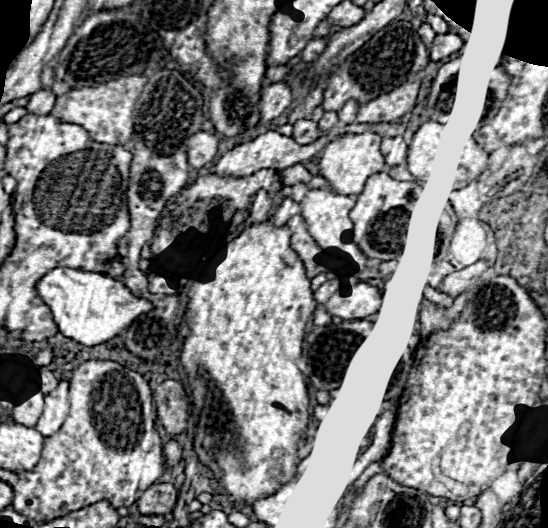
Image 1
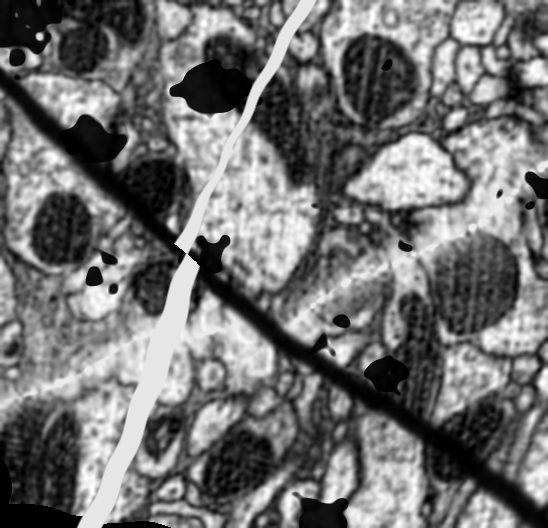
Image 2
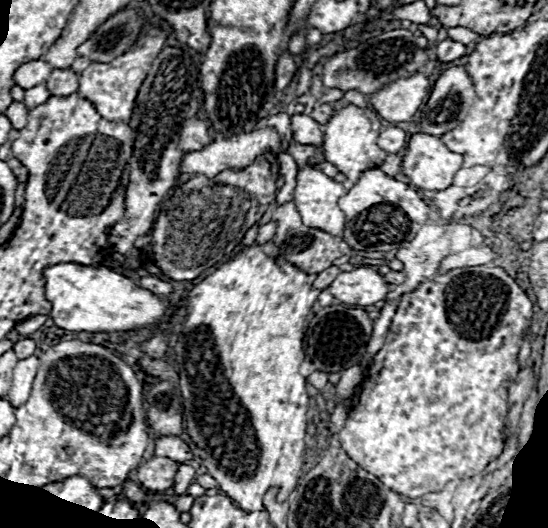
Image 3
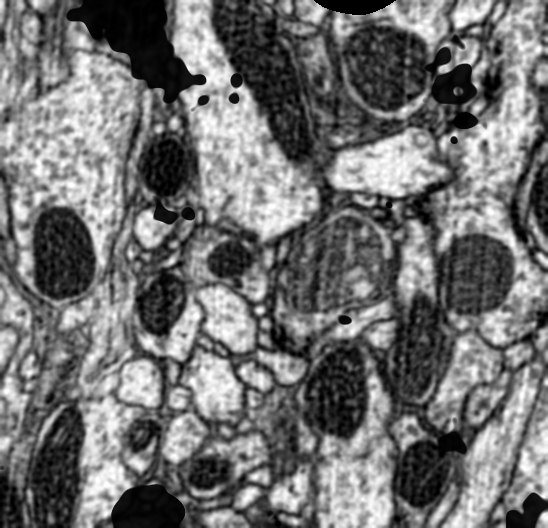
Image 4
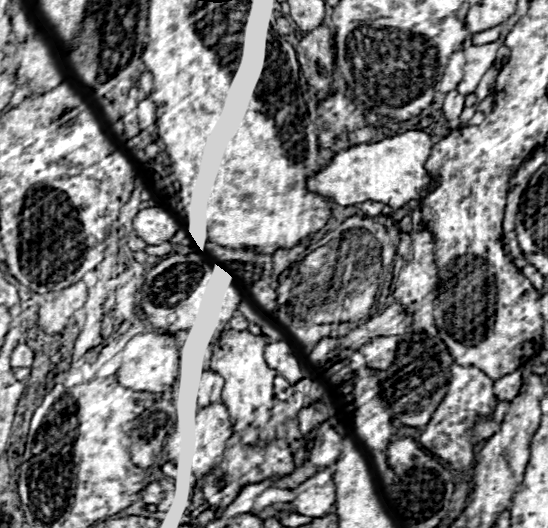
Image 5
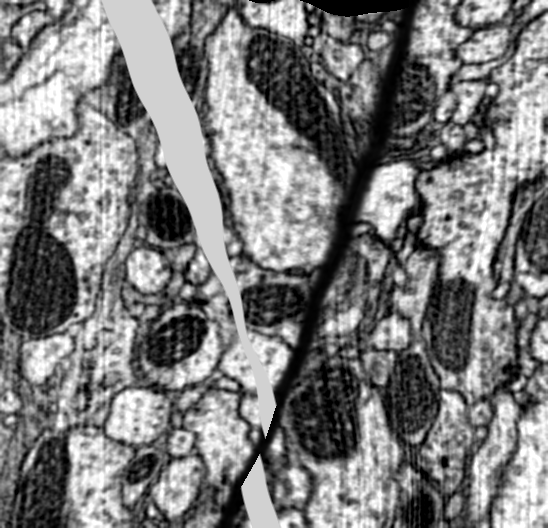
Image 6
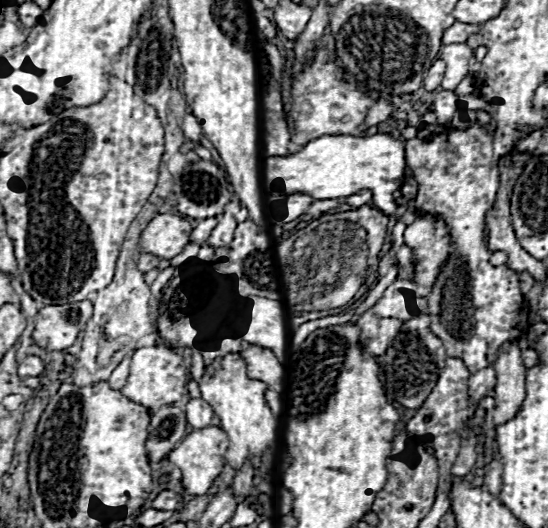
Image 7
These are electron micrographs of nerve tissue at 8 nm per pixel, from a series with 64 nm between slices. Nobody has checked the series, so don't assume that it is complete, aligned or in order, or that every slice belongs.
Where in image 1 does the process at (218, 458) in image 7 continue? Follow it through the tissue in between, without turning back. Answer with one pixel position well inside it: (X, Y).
(391, 106)

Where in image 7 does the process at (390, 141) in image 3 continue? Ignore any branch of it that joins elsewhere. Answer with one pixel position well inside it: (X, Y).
(200, 412)

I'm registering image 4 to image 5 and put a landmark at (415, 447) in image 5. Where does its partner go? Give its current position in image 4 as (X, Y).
(419, 426)

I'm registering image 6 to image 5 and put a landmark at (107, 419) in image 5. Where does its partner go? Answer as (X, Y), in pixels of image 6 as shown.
(96, 470)

